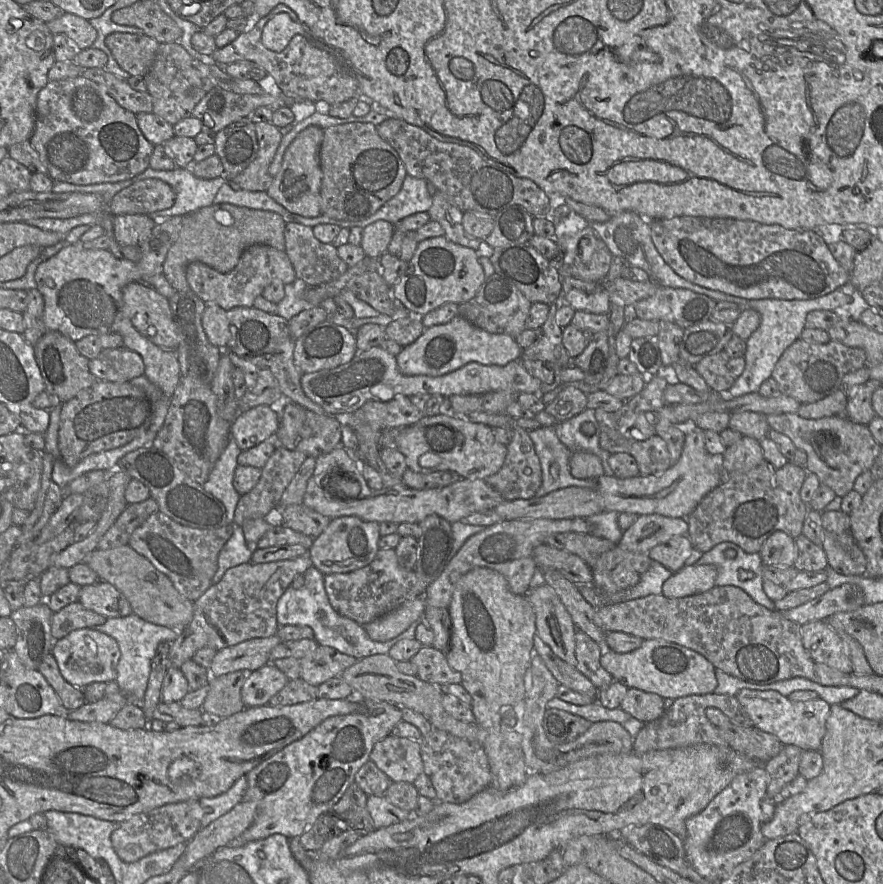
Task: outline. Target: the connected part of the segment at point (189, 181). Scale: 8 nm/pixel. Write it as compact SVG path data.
M149 166L134 177L135 182L151 178L160 179L169 184L175 192L175 203L171 208L148 215L156 222L172 216L183 216L213 205L218 190L228 181L225 176L201 179L196 177L190 168L177 167L173 170L154 170Z

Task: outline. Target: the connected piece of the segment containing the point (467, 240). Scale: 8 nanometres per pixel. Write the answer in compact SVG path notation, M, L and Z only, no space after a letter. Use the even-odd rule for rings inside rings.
M435 192L432 196L432 205L428 210L430 220L440 223L449 241L476 251L481 240L466 235L462 225L463 213L441 193Z

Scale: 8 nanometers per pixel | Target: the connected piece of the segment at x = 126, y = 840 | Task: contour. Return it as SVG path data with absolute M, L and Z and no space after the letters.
M197 800L165 804L148 812L135 814L119 823L112 832L113 849L122 861L131 863L180 843L188 843L202 828L203 815L204 810Z

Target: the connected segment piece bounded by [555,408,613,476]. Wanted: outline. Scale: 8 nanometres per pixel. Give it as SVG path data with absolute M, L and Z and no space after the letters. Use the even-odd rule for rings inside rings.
M586 408L581 413L555 425L558 439L573 451L588 451L595 454L601 460L604 475L613 476L613 472L608 464L610 453L599 444L599 430L593 409ZM590 422L596 427L596 433L586 436L581 431L583 423Z

